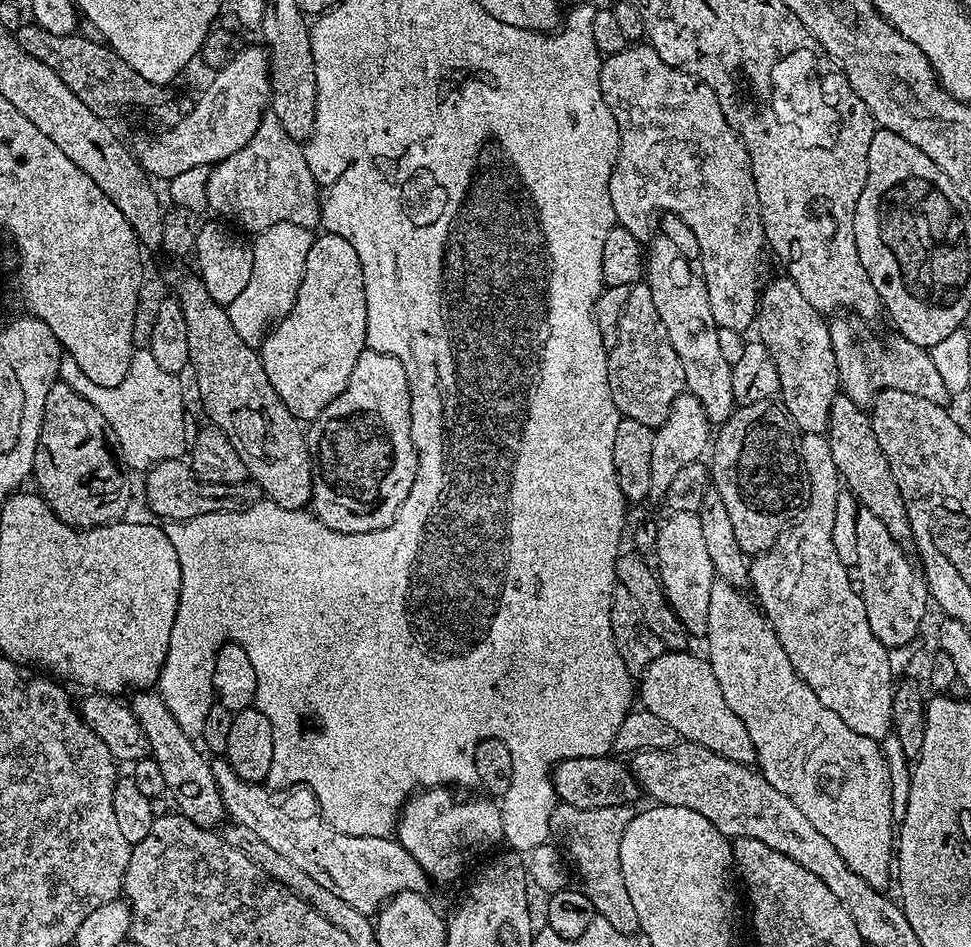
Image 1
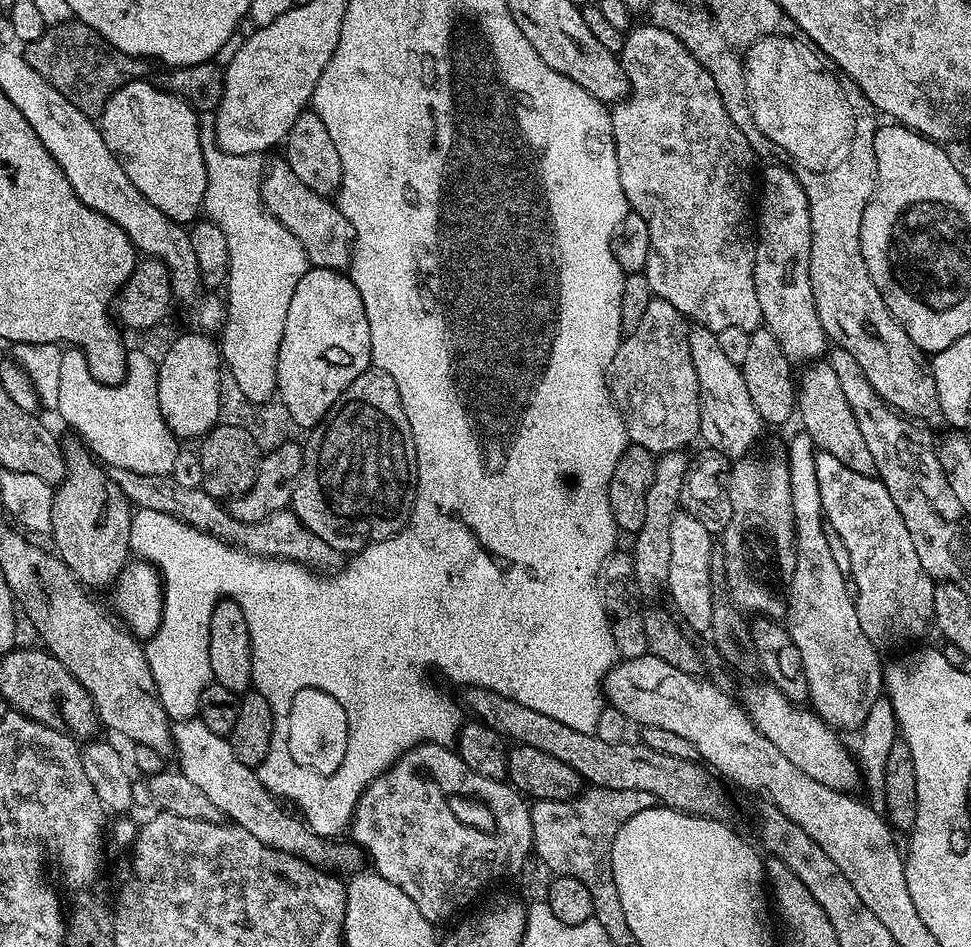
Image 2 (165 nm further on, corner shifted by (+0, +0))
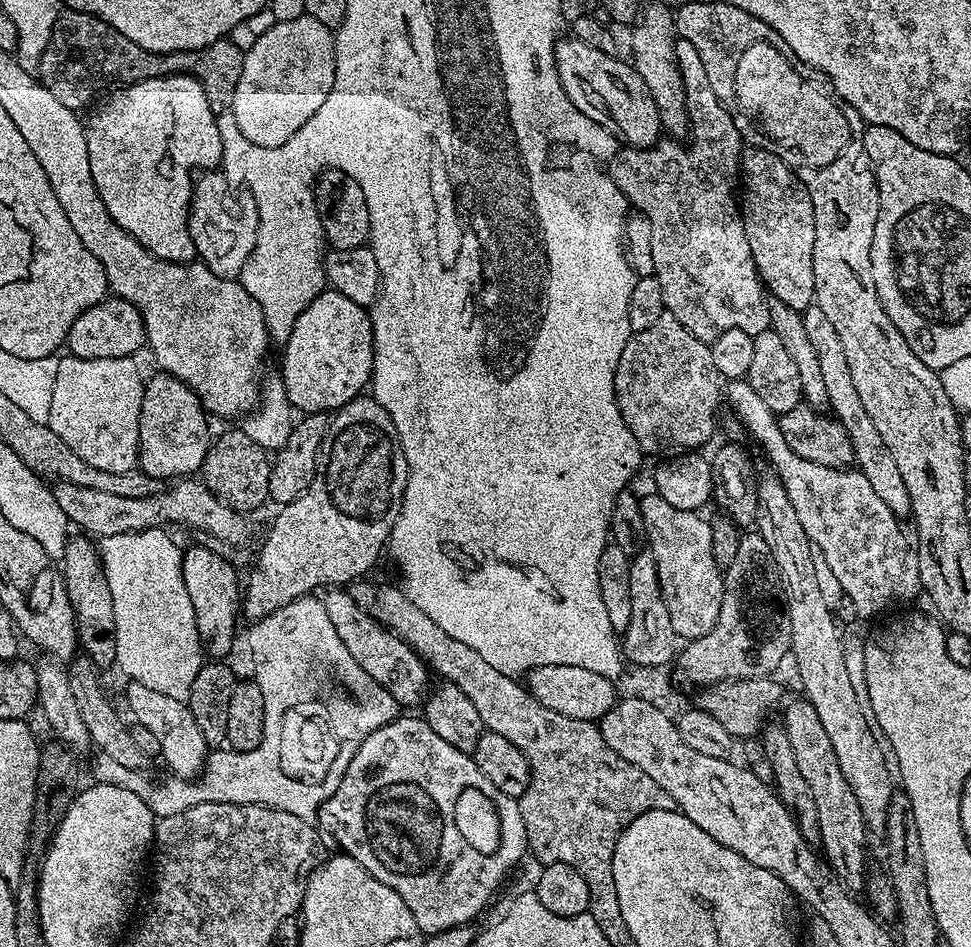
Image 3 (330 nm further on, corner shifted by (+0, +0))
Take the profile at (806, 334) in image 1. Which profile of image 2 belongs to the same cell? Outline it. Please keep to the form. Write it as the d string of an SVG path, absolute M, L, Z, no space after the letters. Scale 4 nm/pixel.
M779 162L769 163L764 177L758 180L758 196L760 201L754 204L754 286L758 294L758 306L763 327L781 344L782 353L793 365L803 366L825 355L830 341L822 330L822 322L818 318L818 310L814 302L814 290L810 282L810 246L812 231L810 230L810 210L806 190L802 182L798 182L796 173Z

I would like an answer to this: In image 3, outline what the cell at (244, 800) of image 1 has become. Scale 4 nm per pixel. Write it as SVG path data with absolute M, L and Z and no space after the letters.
M129 683L124 696L128 699L128 712L135 723L146 726L154 738L158 738L159 755L168 763L167 771L173 776L195 778L204 771L204 761L210 755L206 738L202 738L202 730L198 730L198 722L194 722L194 714L190 714L187 703L178 698L170 698L166 694L158 694L158 690L149 690L147 686Z

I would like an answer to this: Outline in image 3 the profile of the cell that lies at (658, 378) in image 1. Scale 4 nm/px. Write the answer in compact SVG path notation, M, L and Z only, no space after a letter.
M666 310L653 326L629 337L615 368L615 398L619 412L645 455L681 455L701 449L714 432L716 404L721 394L722 382L714 366L711 345L700 341Z

